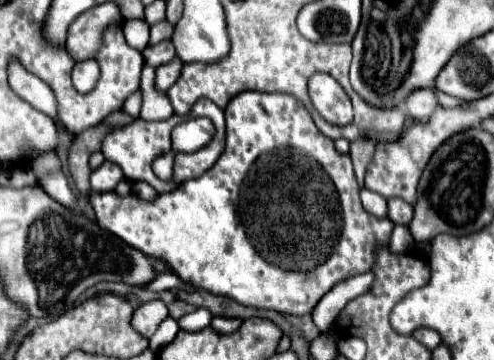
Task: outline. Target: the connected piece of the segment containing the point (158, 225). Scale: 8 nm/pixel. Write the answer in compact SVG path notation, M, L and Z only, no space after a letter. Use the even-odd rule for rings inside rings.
M242 91L228 103L224 115L226 149L202 177L184 181L170 193L158 193L154 201L142 201L132 193L122 197L116 191L90 191L88 197L96 211L98 225L126 241L130 247L148 253L148 257L160 257L186 283L192 281L196 287L232 297L238 303L256 309L274 309L284 315L308 315L322 295L338 281L370 271L374 249L378 243L390 241L394 223L364 211L350 155L342 155L334 149L334 141L318 131L310 113L298 99L286 93ZM276 253L280 253L280 257L290 253L292 259L306 253L310 253L310 257L306 257L306 269L282 269L282 265L266 261L274 259Z

